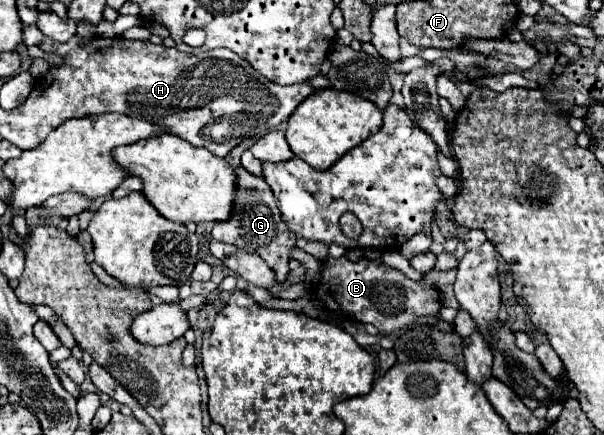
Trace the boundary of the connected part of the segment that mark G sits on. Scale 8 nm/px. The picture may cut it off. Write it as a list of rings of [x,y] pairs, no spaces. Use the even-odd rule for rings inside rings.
[[[237,166],[235,174],[237,174],[237,188],[235,188],[233,214],[229,220],[217,222],[213,226],[211,238],[225,242],[225,244],[233,244],[239,250],[259,254],[271,268],[275,268],[279,282],[283,282],[285,276],[289,274],[287,264],[289,264],[291,252],[295,248],[295,236],[291,236],[291,232],[287,232],[287,226],[281,220],[281,214],[279,214],[279,208],[275,204],[275,196],[269,188],[269,184],[261,176],[247,172],[243,166]]]

